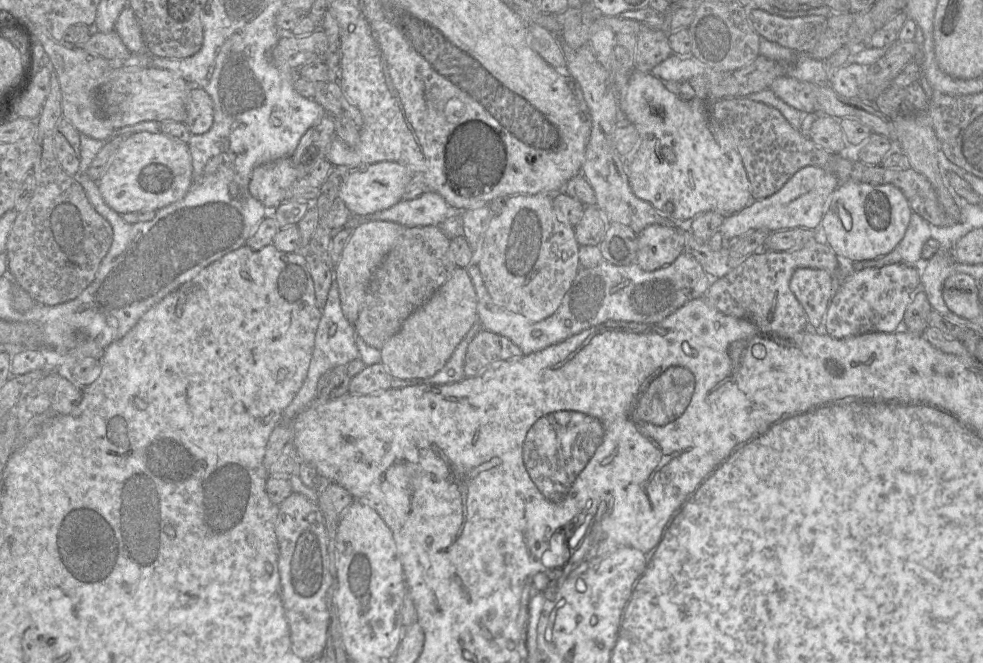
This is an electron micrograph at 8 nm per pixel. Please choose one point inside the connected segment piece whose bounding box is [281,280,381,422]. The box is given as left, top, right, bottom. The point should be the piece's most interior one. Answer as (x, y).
(336, 343)

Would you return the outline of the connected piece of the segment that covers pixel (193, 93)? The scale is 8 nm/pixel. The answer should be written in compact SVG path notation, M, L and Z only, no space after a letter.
M191 87L186 98L185 124L192 135L206 133L213 125L213 103L208 93L200 87Z

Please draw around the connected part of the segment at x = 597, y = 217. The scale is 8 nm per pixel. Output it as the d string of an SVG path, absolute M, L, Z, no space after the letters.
M597 205L586 206L581 220L574 227L576 241L580 246L599 246L610 224Z

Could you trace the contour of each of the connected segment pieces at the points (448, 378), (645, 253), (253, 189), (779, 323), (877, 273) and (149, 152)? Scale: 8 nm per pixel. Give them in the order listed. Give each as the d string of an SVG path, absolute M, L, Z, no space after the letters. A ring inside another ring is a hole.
M479 323L475 324L457 345L445 365L433 376L411 379L398 379L393 377L390 388L403 388L418 384L449 384L462 380L465 378L464 359L468 345L481 328Z
M652 224L638 234L636 263L645 271L672 264L684 252L685 231L672 225Z
M291 156L257 166L251 173L250 194L269 211L286 201L297 173Z
M821 223L815 238L803 248L789 252L763 251L751 255L728 274L711 279L708 291L703 296L718 312L755 324L764 333L773 333L781 338L794 338L811 329L808 317L790 290L790 279L798 268L815 268L836 276L839 263L829 245L821 243Z
M889 264L883 267L864 268L849 274L836 290L827 313L825 314L824 332L833 338L870 333L893 333L902 329L904 313L915 293L921 289L921 266Z
M137 132L121 143L97 184L104 202L121 215L157 211L179 201L188 192L192 175L192 157L187 143L162 132Z

